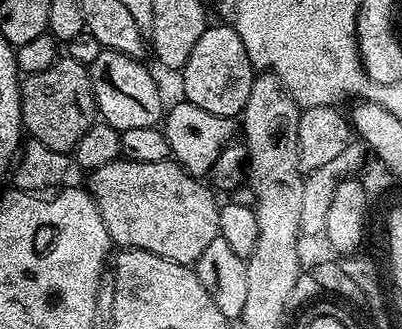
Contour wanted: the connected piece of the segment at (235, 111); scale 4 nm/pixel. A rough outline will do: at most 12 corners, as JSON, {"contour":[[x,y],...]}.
{"contour":[[212,23],[181,69],[182,95],[235,118],[257,70],[235,27]]}

